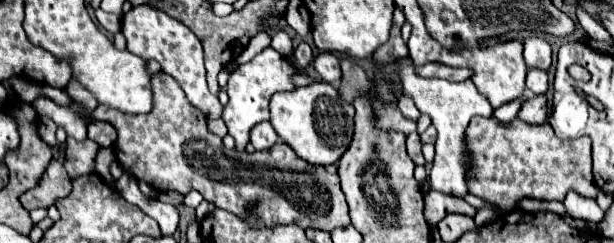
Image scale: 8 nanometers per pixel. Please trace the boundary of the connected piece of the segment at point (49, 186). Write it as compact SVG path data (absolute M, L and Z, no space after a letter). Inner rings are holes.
M64 146L60 150L60 156L56 160L50 162L50 166L46 168L46 172L42 174L42 180L38 182L38 186L30 188L24 194L22 206L26 210L34 210L34 208L48 208L52 206L58 198L64 198L70 194L70 178L62 166L64 162Z

